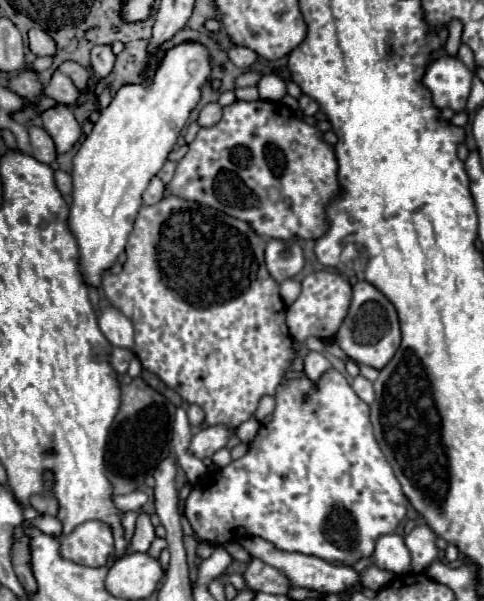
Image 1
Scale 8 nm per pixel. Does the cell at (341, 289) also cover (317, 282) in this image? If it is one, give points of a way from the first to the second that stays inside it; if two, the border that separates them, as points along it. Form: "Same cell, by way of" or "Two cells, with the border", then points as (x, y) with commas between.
Same cell, by way of (333, 277)

